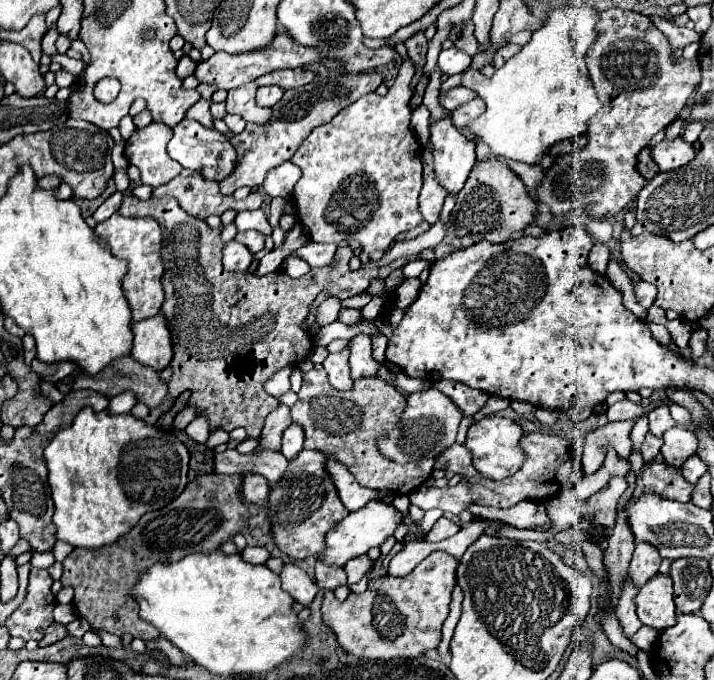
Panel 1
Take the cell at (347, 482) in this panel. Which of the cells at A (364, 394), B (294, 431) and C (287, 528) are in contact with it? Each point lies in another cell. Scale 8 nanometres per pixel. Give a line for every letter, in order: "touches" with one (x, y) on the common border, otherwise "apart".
A: touches (349, 471)
B: apart
C: touches (334, 484)

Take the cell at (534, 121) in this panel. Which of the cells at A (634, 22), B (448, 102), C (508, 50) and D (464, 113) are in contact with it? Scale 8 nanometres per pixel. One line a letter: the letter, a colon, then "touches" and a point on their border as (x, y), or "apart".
A: touches (591, 47)
B: touches (471, 90)
C: touches (509, 58)
D: touches (480, 114)

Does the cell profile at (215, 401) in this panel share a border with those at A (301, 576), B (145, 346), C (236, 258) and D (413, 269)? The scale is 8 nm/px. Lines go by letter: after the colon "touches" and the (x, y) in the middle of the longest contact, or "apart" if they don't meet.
A: apart
B: touches (171, 336)
C: touches (223, 265)
D: touches (417, 259)

